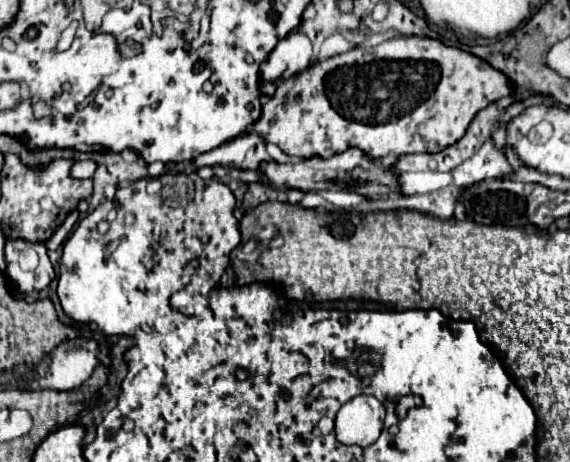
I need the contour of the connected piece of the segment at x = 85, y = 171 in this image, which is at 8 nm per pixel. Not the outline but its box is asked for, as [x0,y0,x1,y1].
[71,160,97,179]

